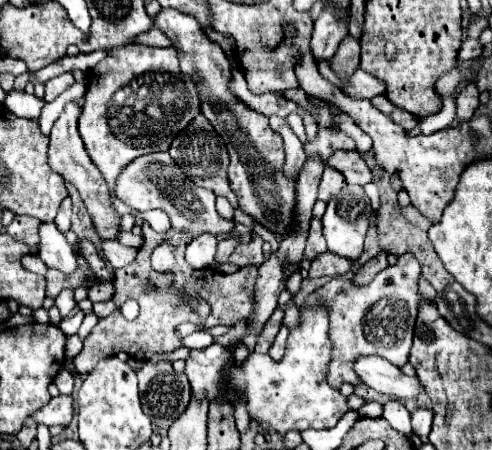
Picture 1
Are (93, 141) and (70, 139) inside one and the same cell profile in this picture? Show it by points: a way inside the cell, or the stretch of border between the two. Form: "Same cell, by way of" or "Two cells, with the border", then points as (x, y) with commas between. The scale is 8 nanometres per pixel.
Two cells, with the border (81, 110), (80, 117), (78, 118), (78, 132), (82, 137), (84, 148), (90, 160), (98, 168), (108, 185), (111, 207), (119, 217)

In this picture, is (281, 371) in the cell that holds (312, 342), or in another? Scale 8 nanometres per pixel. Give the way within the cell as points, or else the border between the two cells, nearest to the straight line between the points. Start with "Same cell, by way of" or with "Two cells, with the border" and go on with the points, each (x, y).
Same cell, by way of (310, 340), (304, 362)

